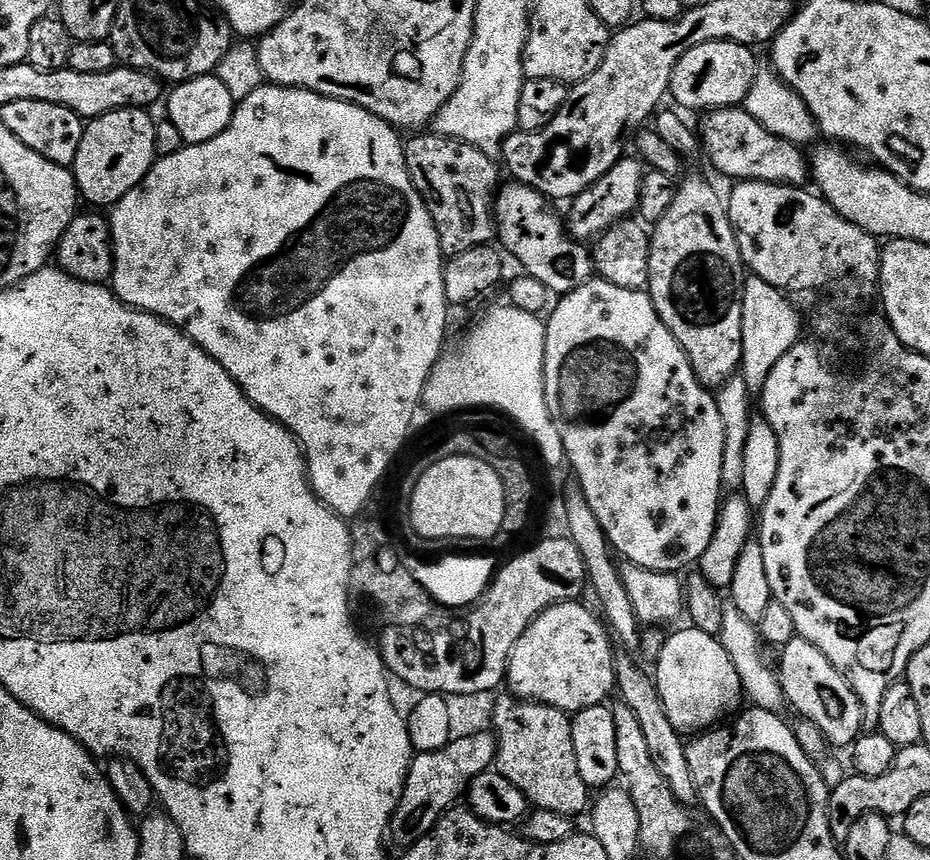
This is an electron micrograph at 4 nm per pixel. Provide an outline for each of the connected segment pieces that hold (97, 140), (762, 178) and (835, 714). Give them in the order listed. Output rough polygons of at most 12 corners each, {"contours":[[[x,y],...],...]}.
{"contours":[[[143,108],[87,121],[74,165],[92,204],[114,206],[158,159]],[[743,107],[703,117],[702,148],[729,181],[803,188],[805,149]],[[818,646],[779,649],[784,699],[836,748],[864,728],[858,694]]]}

